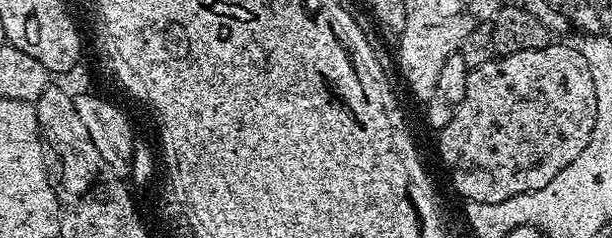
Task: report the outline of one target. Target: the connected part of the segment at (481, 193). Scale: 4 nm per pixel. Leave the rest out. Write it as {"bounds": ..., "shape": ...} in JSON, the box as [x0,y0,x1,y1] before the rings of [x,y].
{"bounds":[438,41,596,202],"shape":[[[558,41],[551,42],[550,46],[544,49],[532,49],[531,51],[525,51],[524,53],[512,53],[511,55],[503,55],[501,57],[495,57],[489,59],[484,65],[473,68],[471,70],[470,76],[468,77],[468,86],[464,88],[464,101],[460,101],[460,105],[456,109],[456,113],[452,116],[452,121],[448,121],[448,125],[444,125],[438,132],[438,155],[442,158],[442,163],[444,166],[450,170],[450,179],[454,182],[454,187],[461,194],[463,200],[469,199],[471,196],[474,199],[480,199],[486,202],[500,202],[509,199],[510,197],[515,197],[517,194],[522,193],[532,193],[534,190],[543,189],[544,185],[547,185],[562,169],[571,165],[572,161],[579,157],[580,153],[583,152],[584,147],[588,145],[588,139],[592,135],[593,126],[596,123],[596,92],[595,86],[591,78],[591,70],[588,69],[587,61],[584,61],[584,57],[581,55],[579,48],[572,45],[572,47],[565,47],[564,44],[558,43]]]}

